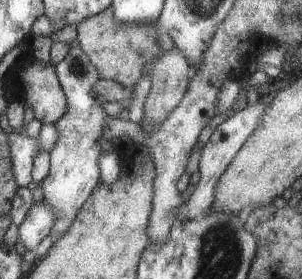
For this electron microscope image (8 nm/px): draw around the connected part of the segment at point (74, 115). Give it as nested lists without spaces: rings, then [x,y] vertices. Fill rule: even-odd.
[[[70,46],[66,57],[54,67],[60,86],[67,98],[68,109],[63,117],[54,123],[58,131],[58,141],[50,151],[50,170],[47,177],[40,183],[44,195],[44,203],[52,207],[56,213],[56,221],[48,236],[64,235],[74,223],[82,205],[92,194],[100,179],[98,159],[102,155],[103,145],[100,137],[104,133],[104,121],[107,115],[98,97],[92,97],[92,85],[100,80],[96,67],[90,63],[84,51],[78,46]]]

